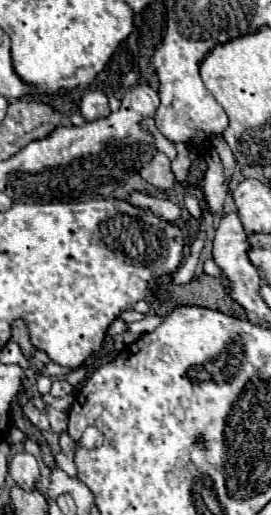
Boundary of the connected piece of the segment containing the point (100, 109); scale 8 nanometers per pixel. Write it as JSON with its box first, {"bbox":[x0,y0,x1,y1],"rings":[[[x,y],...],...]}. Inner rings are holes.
{"bbox":[79,90,111,120],"rings":[[[87,90],[81,98],[79,110],[85,116],[85,120],[95,120],[95,118],[107,116],[111,112],[109,104],[107,104],[107,96],[101,90]]]}

